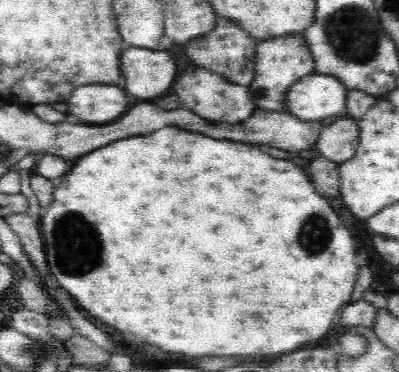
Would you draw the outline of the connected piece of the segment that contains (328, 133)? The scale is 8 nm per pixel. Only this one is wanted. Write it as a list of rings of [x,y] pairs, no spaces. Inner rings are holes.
[[[350,116],[338,117],[320,132],[316,142],[317,155],[337,163],[350,160],[358,148],[359,132],[357,120]]]

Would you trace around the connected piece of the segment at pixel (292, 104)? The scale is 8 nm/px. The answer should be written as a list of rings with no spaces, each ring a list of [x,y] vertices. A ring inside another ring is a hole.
[[[325,74],[303,76],[283,94],[283,111],[298,119],[324,119],[344,112],[349,89]]]

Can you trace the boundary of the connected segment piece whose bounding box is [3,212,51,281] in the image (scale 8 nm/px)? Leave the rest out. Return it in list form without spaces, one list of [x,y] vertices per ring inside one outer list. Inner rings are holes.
[[[26,212],[8,215],[3,217],[3,219],[7,221],[12,230],[20,237],[23,249],[28,255],[31,265],[39,270],[41,276],[46,276],[46,279],[50,281],[45,246],[41,238],[38,221]]]

